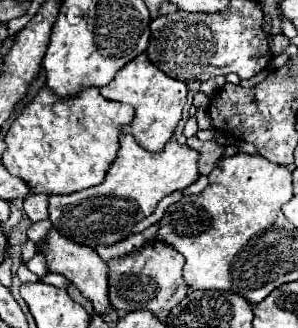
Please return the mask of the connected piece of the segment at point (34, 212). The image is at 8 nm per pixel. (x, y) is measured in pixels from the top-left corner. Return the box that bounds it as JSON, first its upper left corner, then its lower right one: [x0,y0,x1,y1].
[23,194,48,223]

